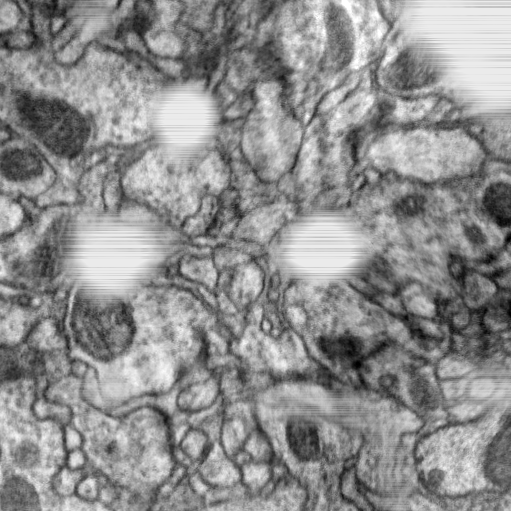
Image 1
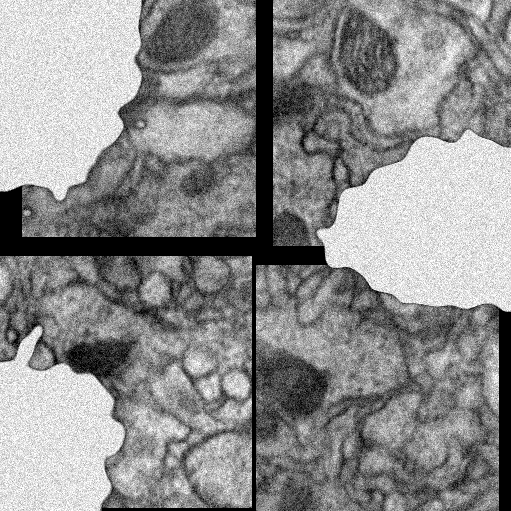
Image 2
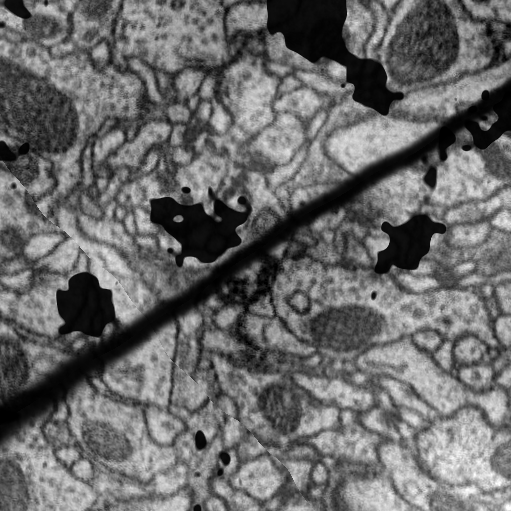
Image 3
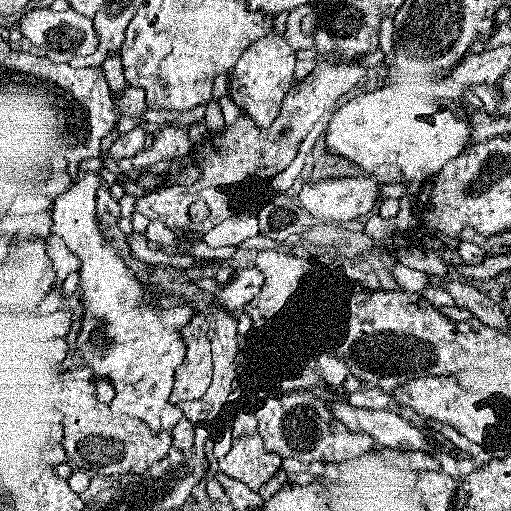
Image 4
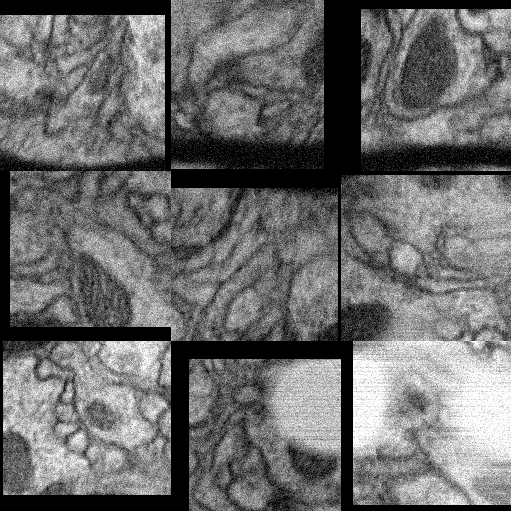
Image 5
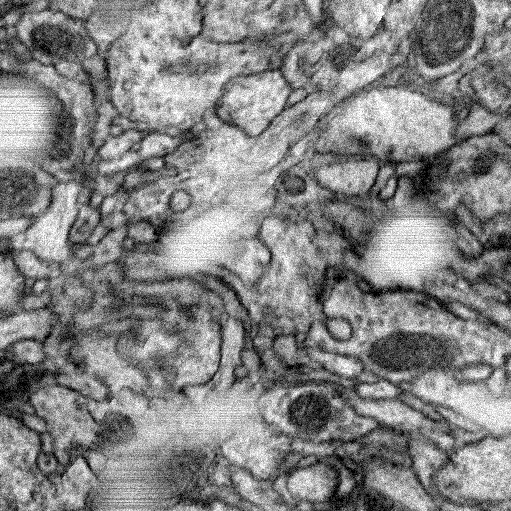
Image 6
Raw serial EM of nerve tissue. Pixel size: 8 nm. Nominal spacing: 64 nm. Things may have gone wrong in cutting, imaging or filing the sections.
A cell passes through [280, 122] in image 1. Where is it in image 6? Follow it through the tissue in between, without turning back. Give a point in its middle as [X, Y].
[255, 99]

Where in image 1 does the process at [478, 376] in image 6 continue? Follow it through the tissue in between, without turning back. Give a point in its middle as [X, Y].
[454, 366]

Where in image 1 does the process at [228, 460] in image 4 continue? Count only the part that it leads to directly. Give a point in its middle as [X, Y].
[254, 477]

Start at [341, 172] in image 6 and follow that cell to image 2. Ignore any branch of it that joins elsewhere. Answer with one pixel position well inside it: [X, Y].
[48, 203]

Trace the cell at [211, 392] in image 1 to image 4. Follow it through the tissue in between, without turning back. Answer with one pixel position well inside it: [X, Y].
[193, 374]

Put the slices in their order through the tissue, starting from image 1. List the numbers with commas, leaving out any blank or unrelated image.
1, 2, 5, 3, 4, 6

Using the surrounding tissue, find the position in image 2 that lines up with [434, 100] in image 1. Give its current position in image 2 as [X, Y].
[201, 73]

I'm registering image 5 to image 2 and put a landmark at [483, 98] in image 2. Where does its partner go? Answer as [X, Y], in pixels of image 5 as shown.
[217, 383]

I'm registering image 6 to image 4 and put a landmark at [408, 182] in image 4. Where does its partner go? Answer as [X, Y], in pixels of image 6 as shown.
[406, 164]

